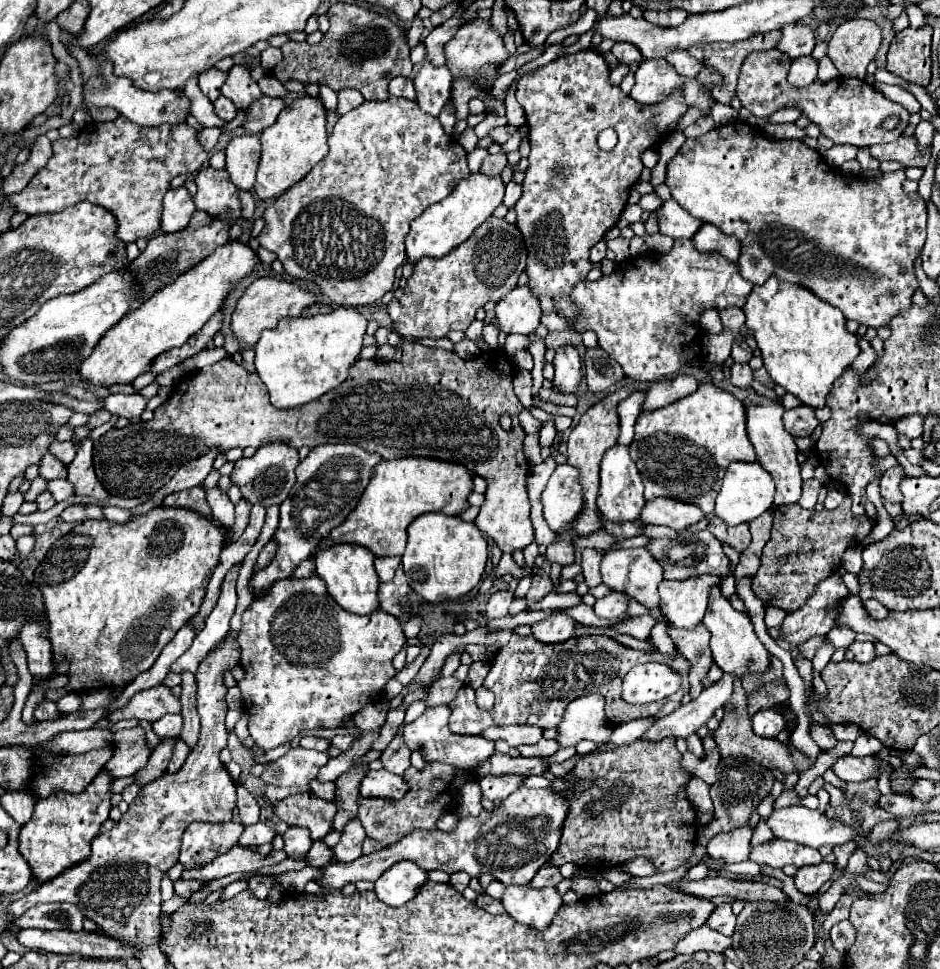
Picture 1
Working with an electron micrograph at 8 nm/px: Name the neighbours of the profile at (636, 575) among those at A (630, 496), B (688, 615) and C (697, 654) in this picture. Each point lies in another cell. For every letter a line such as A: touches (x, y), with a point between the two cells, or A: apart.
A: apart
B: touches (658, 594)
C: touches (670, 638)

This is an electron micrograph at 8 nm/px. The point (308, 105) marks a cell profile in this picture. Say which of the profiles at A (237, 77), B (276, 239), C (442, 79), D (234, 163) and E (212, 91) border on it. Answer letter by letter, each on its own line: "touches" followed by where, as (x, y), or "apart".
A: apart
B: touches (291, 187)
C: apart
D: touches (258, 160)
E: apart

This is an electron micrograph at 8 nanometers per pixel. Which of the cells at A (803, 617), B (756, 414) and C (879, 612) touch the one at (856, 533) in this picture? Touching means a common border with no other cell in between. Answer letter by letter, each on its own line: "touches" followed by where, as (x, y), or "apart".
A: touches (813, 592)
B: touches (785, 504)
C: apart

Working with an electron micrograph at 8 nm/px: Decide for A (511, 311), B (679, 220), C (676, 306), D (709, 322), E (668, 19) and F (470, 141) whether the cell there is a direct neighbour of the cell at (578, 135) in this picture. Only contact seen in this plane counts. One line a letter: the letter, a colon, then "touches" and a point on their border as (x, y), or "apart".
A: touches (532, 292)
B: apart
C: touches (575, 285)
D: apart
E: apart
F: apart

